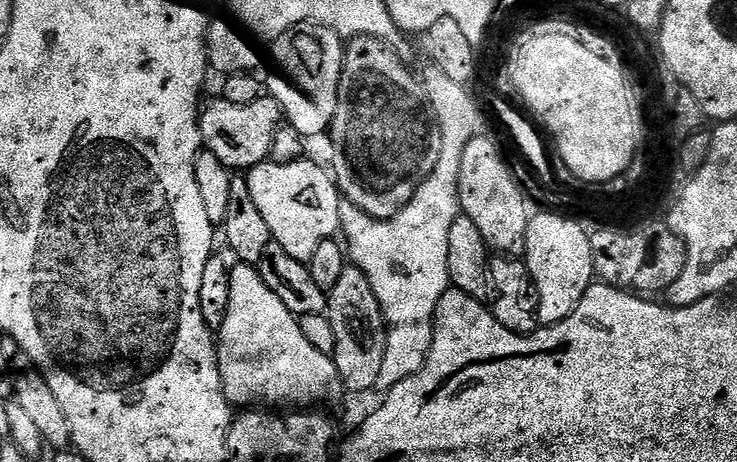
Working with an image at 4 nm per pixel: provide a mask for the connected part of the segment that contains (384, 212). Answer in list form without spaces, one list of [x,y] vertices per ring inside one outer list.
[[[353,36],[344,45],[344,69],[338,82],[338,110],[334,110],[332,136],[332,168],[336,186],[343,199],[376,220],[389,220],[414,198],[418,186],[438,163],[442,138],[429,103],[422,95],[422,84],[408,69],[400,55],[381,40],[369,36]]]

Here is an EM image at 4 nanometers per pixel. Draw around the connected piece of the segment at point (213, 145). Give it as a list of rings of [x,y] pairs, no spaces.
[[[261,95],[259,100],[250,102],[250,106],[234,106],[222,98],[206,104],[199,113],[200,138],[206,151],[214,154],[218,162],[230,170],[247,170],[257,168],[271,157],[274,134],[282,127],[280,107],[271,95]]]

